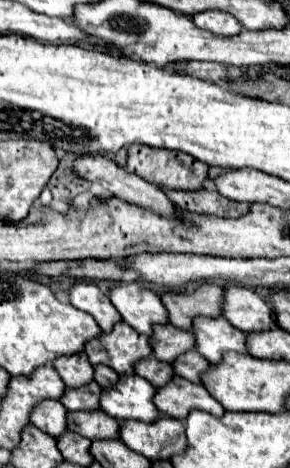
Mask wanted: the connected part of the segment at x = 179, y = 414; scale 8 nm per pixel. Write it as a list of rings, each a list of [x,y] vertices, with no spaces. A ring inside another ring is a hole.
[[[175,376],[167,388],[159,388],[153,402],[161,414],[177,420],[185,420],[191,410],[203,410],[217,418],[225,414],[221,404],[201,384],[191,384],[181,376]]]

